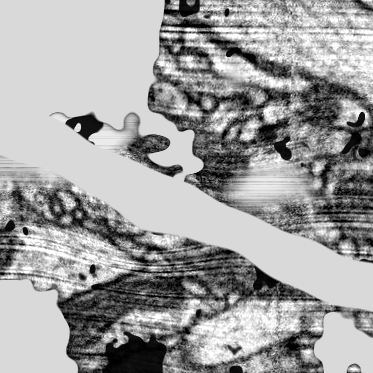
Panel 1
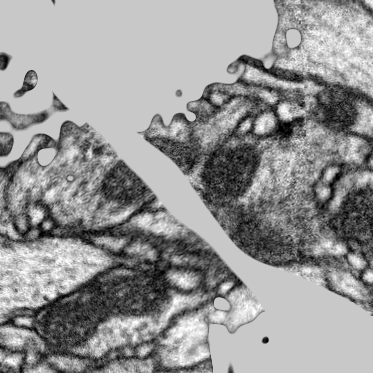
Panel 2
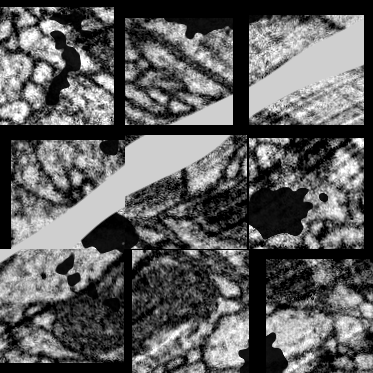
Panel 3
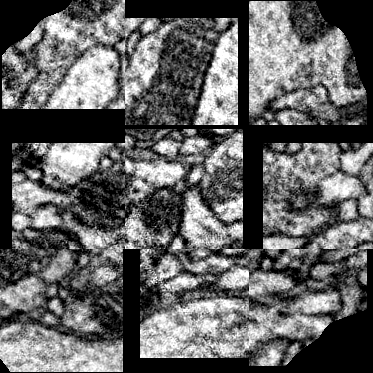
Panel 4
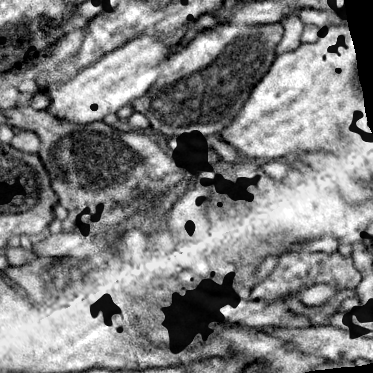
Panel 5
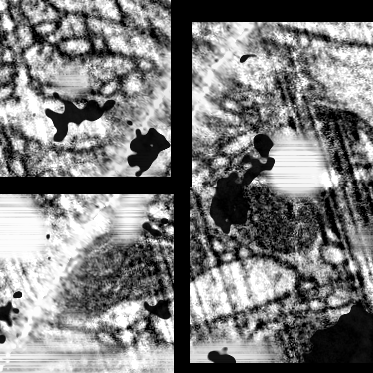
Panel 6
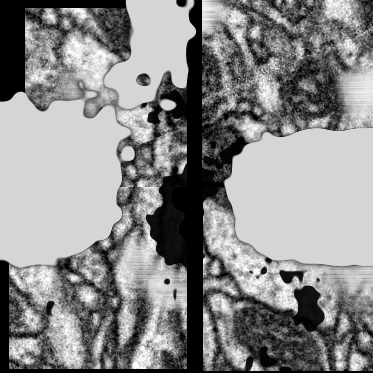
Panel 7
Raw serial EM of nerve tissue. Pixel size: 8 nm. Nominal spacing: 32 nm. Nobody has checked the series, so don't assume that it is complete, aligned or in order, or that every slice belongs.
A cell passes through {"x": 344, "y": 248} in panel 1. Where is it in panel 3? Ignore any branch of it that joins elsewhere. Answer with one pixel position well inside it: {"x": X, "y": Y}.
{"x": 370, "y": 313}

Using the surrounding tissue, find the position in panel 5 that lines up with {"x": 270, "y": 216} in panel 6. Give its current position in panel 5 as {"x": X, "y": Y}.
{"x": 95, "y": 161}

